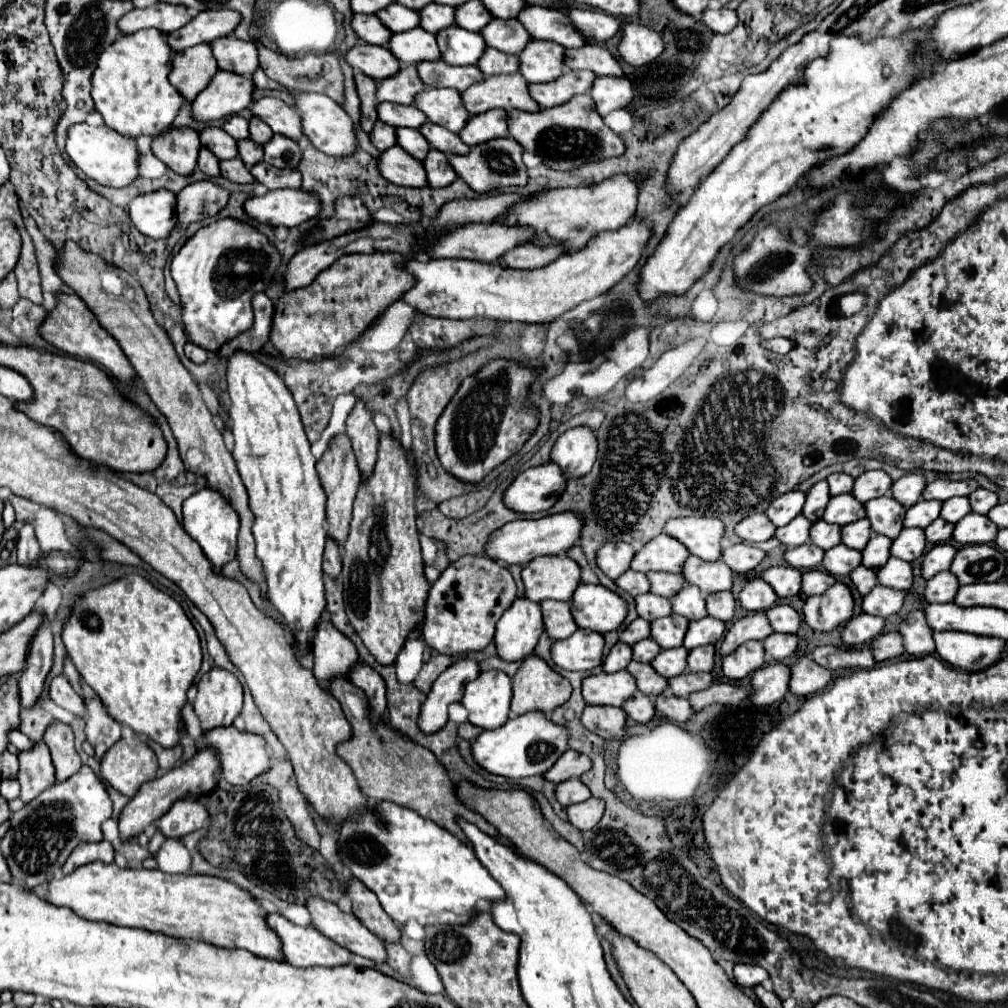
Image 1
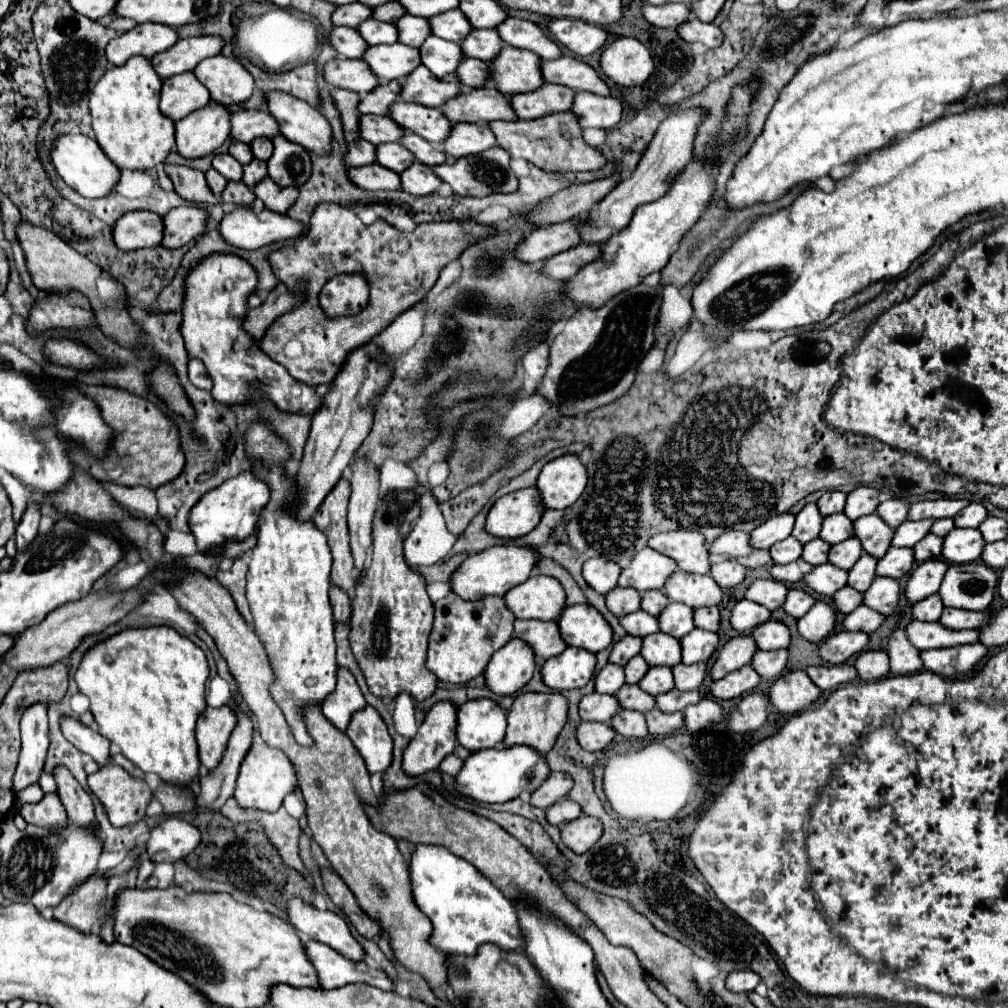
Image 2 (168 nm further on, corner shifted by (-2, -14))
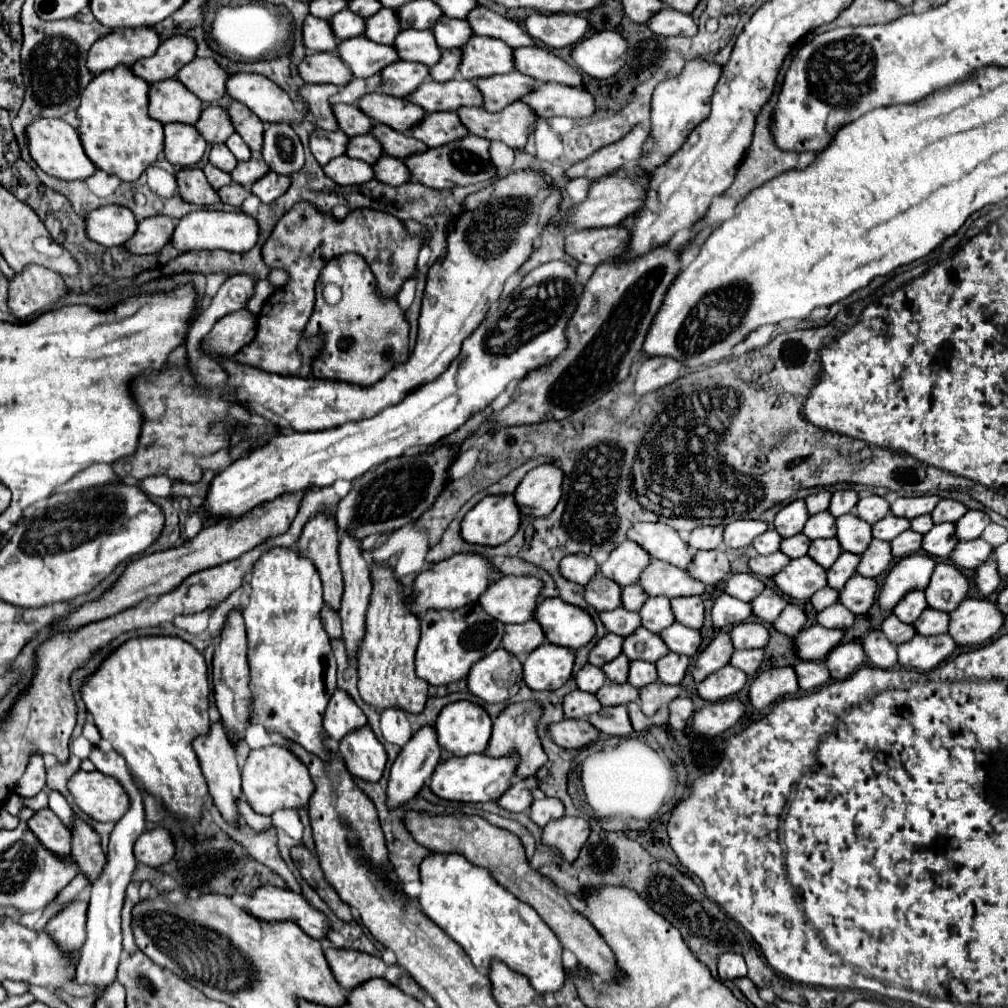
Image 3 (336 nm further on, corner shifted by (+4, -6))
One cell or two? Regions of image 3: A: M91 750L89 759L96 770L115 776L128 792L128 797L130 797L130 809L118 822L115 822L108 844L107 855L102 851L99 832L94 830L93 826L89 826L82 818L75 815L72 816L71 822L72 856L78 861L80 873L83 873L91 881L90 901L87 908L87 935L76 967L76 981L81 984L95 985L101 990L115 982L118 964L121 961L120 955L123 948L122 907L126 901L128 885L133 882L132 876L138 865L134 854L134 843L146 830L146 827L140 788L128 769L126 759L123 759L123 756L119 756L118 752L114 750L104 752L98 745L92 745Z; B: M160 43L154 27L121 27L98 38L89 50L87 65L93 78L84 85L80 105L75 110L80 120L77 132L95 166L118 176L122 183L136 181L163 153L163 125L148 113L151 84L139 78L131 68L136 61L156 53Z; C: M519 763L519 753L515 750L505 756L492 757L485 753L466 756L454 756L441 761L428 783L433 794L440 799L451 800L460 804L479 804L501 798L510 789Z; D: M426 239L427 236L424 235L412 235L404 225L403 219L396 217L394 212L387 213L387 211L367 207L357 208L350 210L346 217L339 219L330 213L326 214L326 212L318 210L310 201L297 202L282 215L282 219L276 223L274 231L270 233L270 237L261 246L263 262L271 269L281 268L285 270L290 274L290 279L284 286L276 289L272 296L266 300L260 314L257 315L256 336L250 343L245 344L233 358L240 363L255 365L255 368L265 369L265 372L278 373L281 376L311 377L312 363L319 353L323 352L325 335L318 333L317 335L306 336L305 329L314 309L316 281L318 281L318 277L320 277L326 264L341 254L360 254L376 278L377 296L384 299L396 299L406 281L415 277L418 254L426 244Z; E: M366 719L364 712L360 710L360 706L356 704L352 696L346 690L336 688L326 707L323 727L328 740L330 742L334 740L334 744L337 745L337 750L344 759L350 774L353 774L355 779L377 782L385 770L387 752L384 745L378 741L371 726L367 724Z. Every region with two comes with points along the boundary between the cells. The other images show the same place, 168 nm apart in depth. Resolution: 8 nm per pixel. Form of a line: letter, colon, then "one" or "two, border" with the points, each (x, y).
A: two, border (106, 855), (101, 871), (97, 878), (91, 882)
B: two, border (131, 66), (120, 63), (93, 75)
C: one
D: one
E: two, border (366, 724), (351, 729), (337, 744)

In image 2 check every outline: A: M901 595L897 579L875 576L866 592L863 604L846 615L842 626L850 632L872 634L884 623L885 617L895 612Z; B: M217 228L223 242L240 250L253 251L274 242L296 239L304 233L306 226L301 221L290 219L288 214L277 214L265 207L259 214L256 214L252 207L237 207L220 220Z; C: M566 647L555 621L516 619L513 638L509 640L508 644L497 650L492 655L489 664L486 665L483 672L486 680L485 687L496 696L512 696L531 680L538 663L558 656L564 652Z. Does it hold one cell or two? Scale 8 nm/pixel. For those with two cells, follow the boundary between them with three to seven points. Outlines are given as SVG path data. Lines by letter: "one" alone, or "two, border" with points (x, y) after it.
A: two, border (863, 604), (875, 609), (884, 617)
B: one
C: two, border (513, 638), (518, 637), (523, 640), (531, 648), (533, 656), (538, 662)

